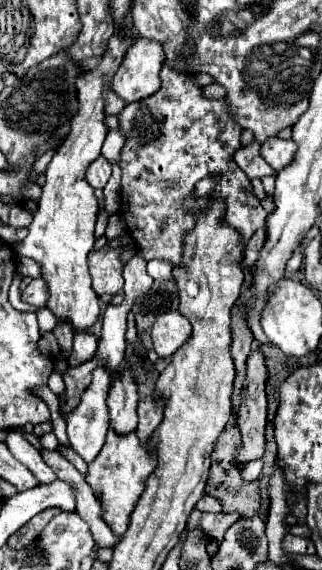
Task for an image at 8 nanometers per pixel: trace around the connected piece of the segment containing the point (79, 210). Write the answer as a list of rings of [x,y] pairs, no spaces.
[[[126,26],[124,32],[110,36],[100,64],[94,70],[82,70],[82,74],[78,74],[78,110],[70,120],[70,134],[62,140],[46,168],[46,184],[42,186],[38,210],[32,224],[28,226],[28,236],[16,248],[22,256],[28,256],[42,266],[42,278],[46,280],[50,292],[46,306],[56,314],[58,320],[68,318],[74,330],[90,330],[90,326],[100,316],[98,294],[94,294],[92,290],[92,280],[86,264],[86,256],[96,242],[94,224],[100,206],[94,196],[94,188],[86,182],[86,168],[94,158],[100,156],[100,148],[108,132],[104,122],[104,90],[112,90],[112,78],[120,68],[126,50],[136,40],[138,34],[134,30],[128,30]]]

